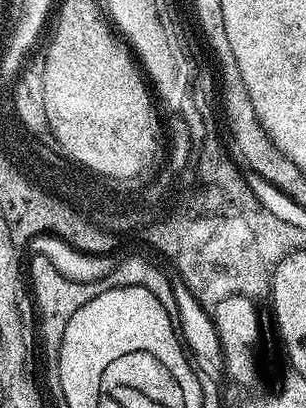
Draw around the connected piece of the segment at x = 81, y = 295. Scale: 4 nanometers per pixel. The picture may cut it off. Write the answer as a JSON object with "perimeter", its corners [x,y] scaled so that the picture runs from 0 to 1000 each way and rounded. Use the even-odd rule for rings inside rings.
{"perimeter":[[[108,623],[98,635],[98,642],[95,635],[88,642],[88,691],[92,699],[95,691],[108,699],[108,730],[121,738],[121,770],[134,777],[134,819],[147,826],[147,887],[160,895],[160,917],[180,922],[193,912],[193,853],[206,843],[206,814],[219,804],[219,784],[232,784],[232,775],[245,775],[245,765],[258,765],[271,745],[310,735],[310,725],[337,725],[337,716],[389,706],[382,691],[408,691],[408,652],[386,640],[369,664],[337,676],[337,686],[248,691],[219,686],[219,676],[206,676],[193,657],[180,657],[180,647],[154,637],[154,627]]]}

